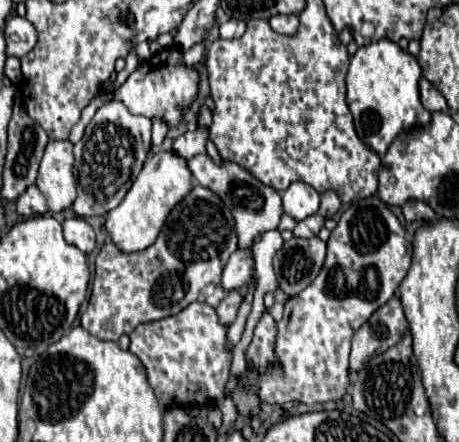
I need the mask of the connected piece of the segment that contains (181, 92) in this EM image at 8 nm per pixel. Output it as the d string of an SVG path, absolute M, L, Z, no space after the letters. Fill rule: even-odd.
M164 48L152 58L144 60L128 80L114 92L116 100L122 100L132 114L148 118L164 118L168 126L176 126L182 120L182 112L194 102L198 92L200 64L194 68L182 66L182 54L178 48Z

